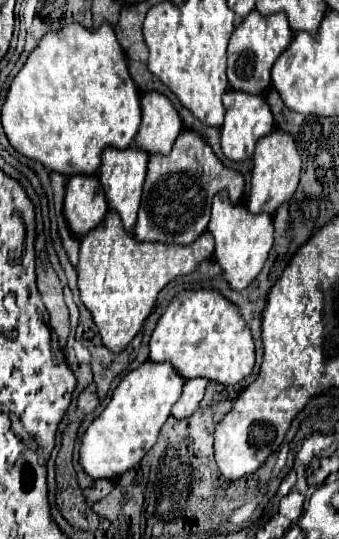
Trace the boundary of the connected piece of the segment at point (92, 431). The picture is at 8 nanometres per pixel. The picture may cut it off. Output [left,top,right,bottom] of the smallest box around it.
[80,361,184,479]

